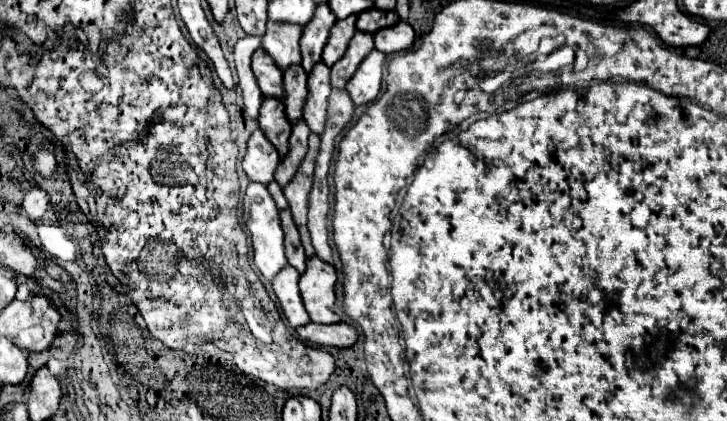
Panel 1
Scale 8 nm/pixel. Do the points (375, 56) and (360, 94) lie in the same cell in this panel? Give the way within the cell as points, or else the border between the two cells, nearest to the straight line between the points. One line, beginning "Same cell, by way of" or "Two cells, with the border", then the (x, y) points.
Same cell, by way of (367, 80), (356, 90)

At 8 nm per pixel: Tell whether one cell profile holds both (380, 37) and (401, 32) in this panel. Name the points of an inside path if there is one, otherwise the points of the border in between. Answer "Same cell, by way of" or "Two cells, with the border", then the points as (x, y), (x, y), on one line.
Same cell, by way of (382, 44)

